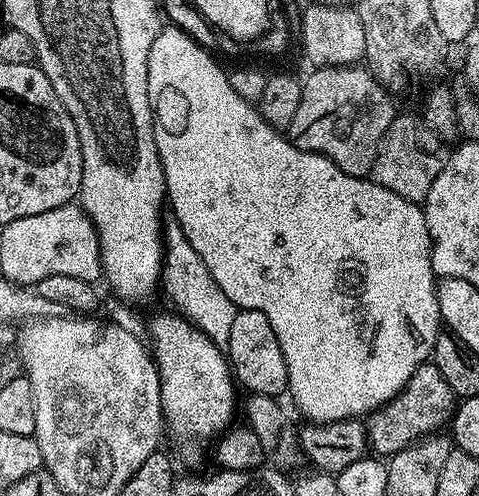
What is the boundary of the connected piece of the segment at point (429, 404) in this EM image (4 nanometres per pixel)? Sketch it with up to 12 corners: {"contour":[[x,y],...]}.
{"contour":[[431,360],[366,418],[371,453],[429,437],[458,405]]}

